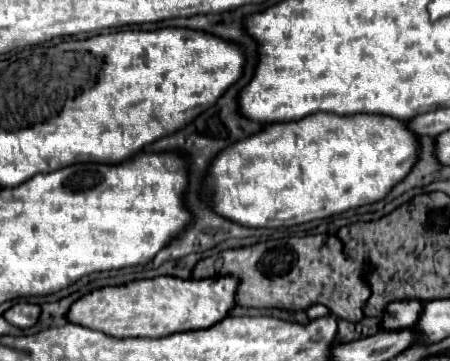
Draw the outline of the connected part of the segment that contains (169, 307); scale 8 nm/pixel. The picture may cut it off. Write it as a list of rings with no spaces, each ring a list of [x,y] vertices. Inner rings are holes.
[[[160,276],[152,280],[138,280],[124,286],[106,286],[100,290],[94,290],[80,300],[76,300],[68,312],[66,318],[72,324],[104,332],[106,336],[114,338],[162,338],[174,332],[182,330],[200,330],[206,326],[212,326],[228,316],[228,310],[234,306],[234,292],[236,292],[238,280],[232,276],[212,276],[204,280],[180,280],[172,276]]]

